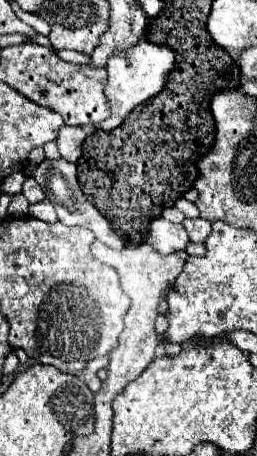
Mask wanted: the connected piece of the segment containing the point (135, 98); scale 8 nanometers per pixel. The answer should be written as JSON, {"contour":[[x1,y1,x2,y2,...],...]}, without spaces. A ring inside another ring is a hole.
{"contour":[[146,31,134,47,130,47,128,51,114,53,108,59,108,85,106,85,106,95,110,101,112,115,94,127,102,129,102,131,110,131,110,129,118,127,134,107,138,107,140,103,158,95,158,91,162,91,162,87,170,75,170,67,174,67,174,63,176,63,176,53,172,51,172,47,156,45,156,43,148,41]]}

